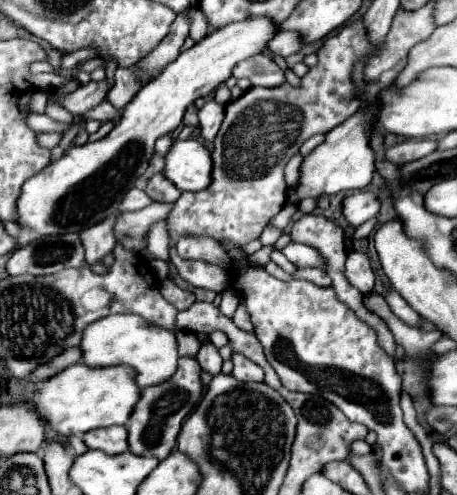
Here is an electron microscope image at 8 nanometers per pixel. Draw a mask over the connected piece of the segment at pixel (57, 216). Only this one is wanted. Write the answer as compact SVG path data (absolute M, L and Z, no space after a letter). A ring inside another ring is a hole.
M248 18L244 22L222 26L192 48L182 50L162 74L144 84L132 102L124 106L122 118L106 138L70 148L60 160L50 162L42 172L24 182L18 198L20 226L30 228L38 236L52 236L76 232L76 218L78 230L84 230L116 214L126 192L134 188L138 176L146 172L156 140L174 132L182 122L186 108L226 82L238 62L262 54L278 30L280 24L272 18Z

